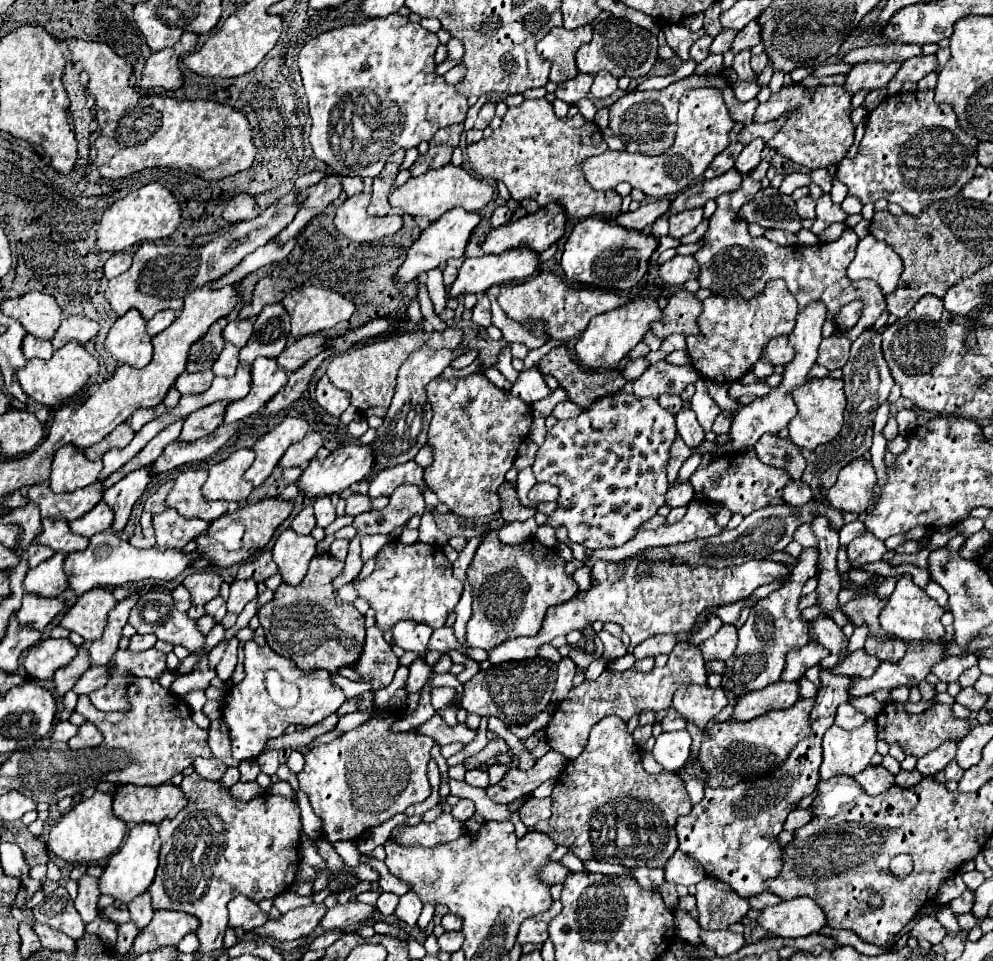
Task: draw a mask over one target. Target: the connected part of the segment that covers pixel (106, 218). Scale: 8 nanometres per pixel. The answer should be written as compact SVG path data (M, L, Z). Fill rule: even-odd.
M150 183L146 187L140 187L138 191L128 193L126 197L122 197L120 201L116 201L112 207L104 211L98 227L96 247L98 251L118 253L140 241L164 239L172 235L178 225L180 225L180 205L176 203L174 195L160 183Z

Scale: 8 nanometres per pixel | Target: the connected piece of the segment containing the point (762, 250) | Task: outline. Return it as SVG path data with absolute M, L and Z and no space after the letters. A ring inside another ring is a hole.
M744 177L742 187L738 191L716 199L716 203L718 203L716 213L708 219L710 221L708 229L700 239L702 247L694 255L694 259L700 265L700 275L698 275L700 287L710 289L714 295L722 295L726 299L752 299L764 291L768 281L784 279L790 293L796 297L800 311L806 309L808 305L812 305L814 301L822 301L826 305L828 313L832 313L834 317L840 313L840 309L846 303L858 299L864 303L860 321L854 327L850 327L848 331L838 329L838 325L834 331L834 335L838 335L838 337L848 337L850 341L858 339L858 335L864 329L872 327L874 321L880 317L880 313L886 307L886 299L884 299L880 287L876 287L876 283L850 281L846 277L846 267L848 267L848 263L852 263L854 251L858 245L856 233L852 229L846 229L840 239L836 239L832 243L818 243L812 247L778 245L778 243L768 241L766 237L752 237L748 233L746 221L738 219L738 209L742 207L742 203L752 201L752 197L760 189L762 187L758 181L754 181L752 177Z

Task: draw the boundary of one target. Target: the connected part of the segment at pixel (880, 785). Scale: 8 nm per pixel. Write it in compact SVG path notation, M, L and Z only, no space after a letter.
M868 765L860 775L856 775L854 779L862 785L862 789L868 795L878 795L884 793L888 787L894 785L894 777L886 767L882 765Z

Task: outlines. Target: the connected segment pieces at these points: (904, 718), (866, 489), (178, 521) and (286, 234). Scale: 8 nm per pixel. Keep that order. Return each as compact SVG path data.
M890 703L878 713L876 723L878 723L878 739L884 739L888 743L898 743L906 755L914 755L918 759L924 757L926 753L934 751L948 739L960 741L960 737L968 735L968 731L970 731L968 723L964 719L954 717L950 705L940 705L940 703L934 703L930 709L926 709L920 715L910 715L910 713L906 713L906 709L902 705Z
M866 459L850 461L838 475L838 481L828 489L826 499L834 509L862 513L874 497L876 473Z
M166 509L152 517L152 527L160 549L182 549L188 541L202 535L208 529L208 523L204 519L186 519L176 511Z
M326 175L320 183L300 189L300 195L296 197L300 207L294 221L286 229L282 229L274 239L280 245L284 245L286 241L298 237L314 217L324 213L324 209L340 195L340 191L342 191L342 183L338 175Z

